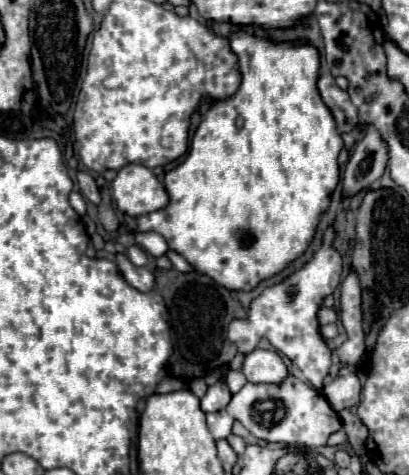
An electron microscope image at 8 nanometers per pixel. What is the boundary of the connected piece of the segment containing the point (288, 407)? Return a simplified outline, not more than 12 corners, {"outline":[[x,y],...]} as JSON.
{"outline":[[287,376],[247,382],[225,408],[255,438],[325,446],[327,398]]}

